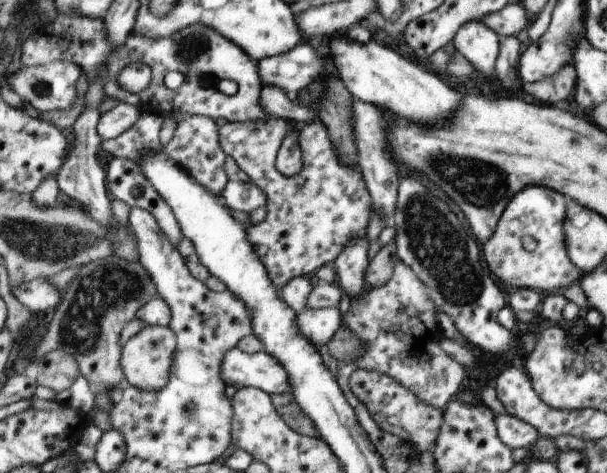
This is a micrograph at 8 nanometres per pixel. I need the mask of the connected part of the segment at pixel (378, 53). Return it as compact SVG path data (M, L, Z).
M338 33L328 35L328 55L338 69L342 85L353 99L364 103L386 107L396 115L404 115L404 119L416 119L416 123L438 123L452 111L460 95L446 87L436 75L428 73L420 65L400 57L392 48L379 45L373 40L356 42L348 37L344 38Z

